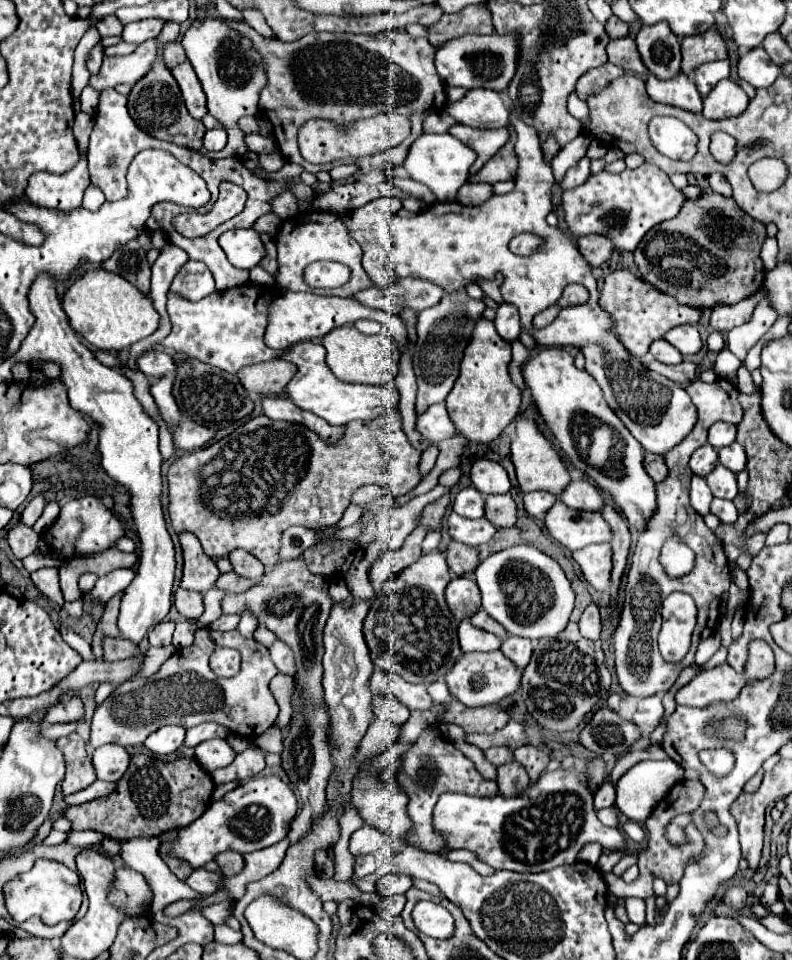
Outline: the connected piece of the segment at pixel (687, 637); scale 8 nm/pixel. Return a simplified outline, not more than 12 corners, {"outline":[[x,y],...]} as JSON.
{"outline":[[689,594],[663,602],[659,650],[679,662],[691,644],[697,608]]}

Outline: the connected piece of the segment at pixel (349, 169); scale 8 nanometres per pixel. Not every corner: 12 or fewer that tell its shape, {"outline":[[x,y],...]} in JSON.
{"outline":[[355,164],[342,165],[329,172],[332,180],[353,176],[359,167]]}

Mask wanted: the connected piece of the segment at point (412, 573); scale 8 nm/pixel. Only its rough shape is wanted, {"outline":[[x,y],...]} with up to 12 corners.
{"outline":[[441,552],[375,596],[373,664],[433,684],[461,658]]}

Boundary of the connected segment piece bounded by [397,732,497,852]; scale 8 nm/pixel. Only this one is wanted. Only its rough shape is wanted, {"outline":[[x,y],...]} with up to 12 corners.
{"outline":[[423,732],[403,754],[397,784],[409,796],[413,838],[445,848],[433,828],[441,794],[493,798],[485,780],[447,738]]}

